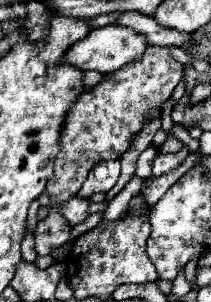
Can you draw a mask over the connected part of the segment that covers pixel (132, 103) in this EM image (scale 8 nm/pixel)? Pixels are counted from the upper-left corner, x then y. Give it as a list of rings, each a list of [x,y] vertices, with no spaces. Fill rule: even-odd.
[[[148,46],[142,60],[132,62],[112,76],[106,76],[96,88],[84,92],[80,100],[70,108],[66,128],[60,138],[60,154],[56,156],[54,178],[48,182],[46,190],[52,196],[52,206],[48,218],[38,222],[36,228],[36,252],[40,256],[50,256],[50,252],[70,238],[68,220],[60,214],[58,206],[68,198],[76,196],[82,188],[88,172],[102,160],[118,160],[130,146],[132,136],[136,136],[148,120],[150,110],[160,110],[162,104],[172,96],[176,84],[180,82],[184,66],[176,62],[168,48]]]

